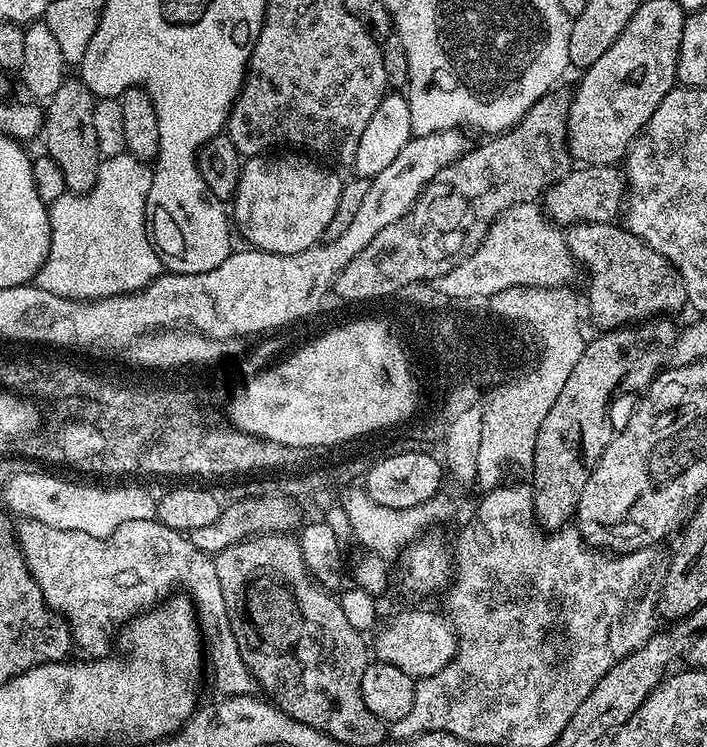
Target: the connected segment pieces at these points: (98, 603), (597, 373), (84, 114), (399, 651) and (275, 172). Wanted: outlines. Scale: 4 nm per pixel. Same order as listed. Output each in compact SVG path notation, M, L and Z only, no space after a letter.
M21 519L19 523L15 525L16 540L20 543L20 553L24 556L29 574L34 578L48 607L68 621L75 647L79 651L81 648L84 651L81 653L89 657L103 658L109 655L108 643L114 640L117 629L127 624L133 616L157 607L158 602L176 590L171 588L179 584L184 584L184 590L197 601L216 602L220 599L215 559L209 553L198 550L198 546L194 546L185 533L166 526L161 520L126 522L104 540L82 534L82 530L54 530L54 526L46 526L46 522L37 520Z
M653 318L623 328L604 330L596 334L600 336L593 340L591 337L585 343L570 378L563 383L554 406L542 419L534 444L530 487L536 523L541 528L557 532L575 517L582 489L614 435L614 427L608 421L608 403L623 380L628 380L632 388L644 390L656 373L665 367L678 335L677 325L670 321L668 318Z
M66 78L53 96L48 97L44 108L44 126L42 129L43 151L54 162L58 162L66 178L68 192L83 194L88 192L96 181L96 172L100 168L101 154L98 150L98 138L94 131L94 106L97 97L79 78Z
M404 612L394 617L388 628L382 629L376 636L375 659L398 666L398 670L406 670L406 674L413 678L438 674L438 670L446 667L456 655L456 633L447 619L437 612Z
M276 154L249 156L241 163L236 195L230 201L230 216L235 227L244 231L251 247L259 248L262 252L296 256L313 244L321 243L326 226L330 226L330 218L334 218L334 210L338 206L338 198L342 194L345 181L339 180L330 169L323 168L328 166L315 159L295 160L292 156L272 155Z

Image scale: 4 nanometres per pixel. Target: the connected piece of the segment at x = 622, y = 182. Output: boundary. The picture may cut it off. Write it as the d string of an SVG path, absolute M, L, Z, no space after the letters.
M576 166L544 193L542 207L551 219L561 226L585 222L610 224L621 215L626 204L627 190L628 182L619 167Z

